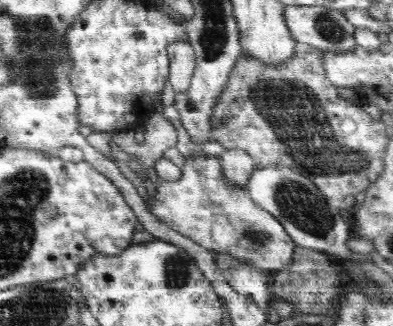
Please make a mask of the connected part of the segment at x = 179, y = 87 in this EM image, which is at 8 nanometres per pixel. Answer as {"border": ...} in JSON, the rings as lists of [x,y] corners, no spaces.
{"border":[[[179,40],[167,46],[170,70],[168,79],[175,94],[185,92],[191,86],[196,66],[195,52],[190,42]]]}

